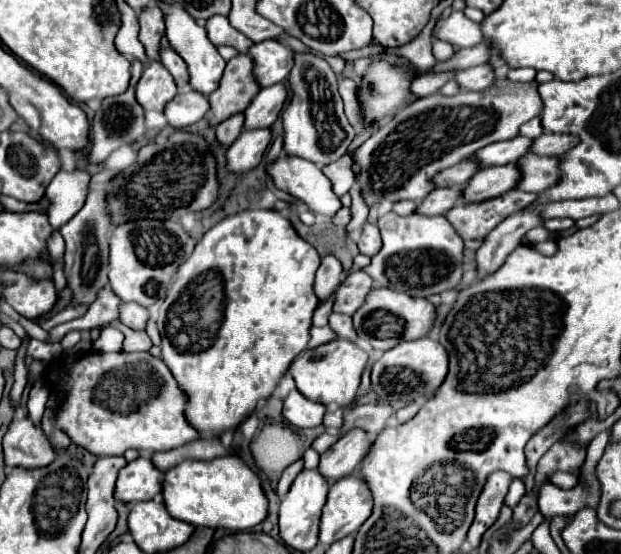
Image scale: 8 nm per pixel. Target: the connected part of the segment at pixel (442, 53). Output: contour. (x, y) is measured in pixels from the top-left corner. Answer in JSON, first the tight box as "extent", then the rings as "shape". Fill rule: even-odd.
{"extent":[433,40,455,62],"shape":[[[433,40],[433,56],[435,56],[437,62],[449,60],[449,58],[453,58],[453,54],[455,54],[455,50],[453,50],[451,44],[441,42],[441,40]]]}

